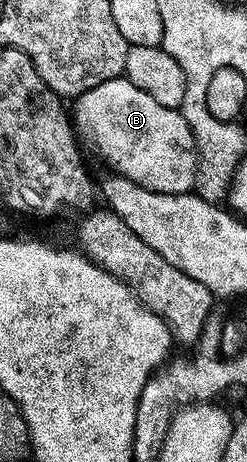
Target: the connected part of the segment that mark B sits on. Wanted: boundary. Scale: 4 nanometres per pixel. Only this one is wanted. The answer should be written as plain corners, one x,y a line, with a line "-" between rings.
127,78
90,90
74,107
79,135
100,151
113,173
164,196
187,196
195,189
200,160
194,134
177,109
158,106
150,94
142,94

